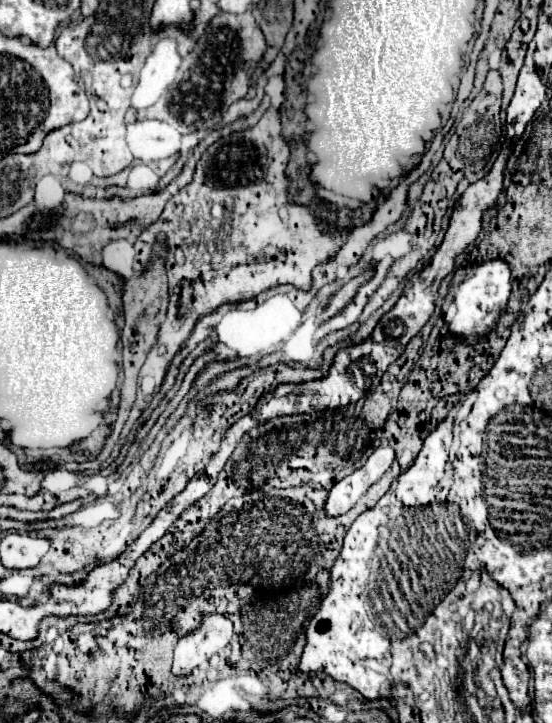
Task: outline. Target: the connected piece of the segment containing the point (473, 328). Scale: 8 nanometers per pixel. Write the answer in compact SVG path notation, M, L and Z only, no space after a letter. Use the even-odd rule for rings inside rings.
M491 260L479 266L477 274L465 282L461 282L457 294L455 294L455 306L457 314L449 324L449 330L457 336L461 336L467 342L477 342L479 336L485 336L491 332L499 320L501 310L507 306L511 294L511 282L509 282L509 268L503 260Z

